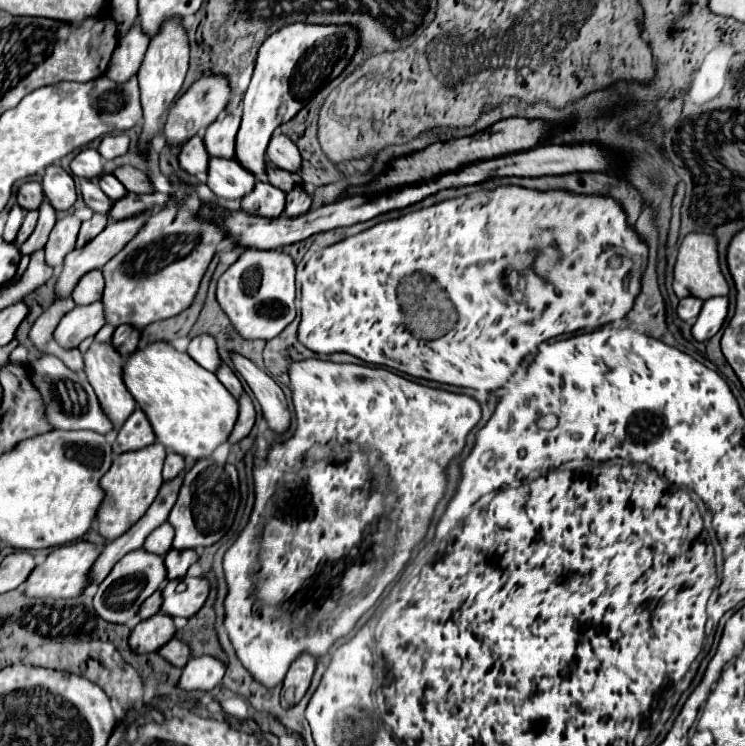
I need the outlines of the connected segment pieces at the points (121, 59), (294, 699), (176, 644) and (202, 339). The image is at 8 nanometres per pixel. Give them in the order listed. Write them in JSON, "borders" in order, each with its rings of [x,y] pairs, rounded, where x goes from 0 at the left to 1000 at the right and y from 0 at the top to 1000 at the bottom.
{"borders":[[[[183,31],[172,42],[172,47],[161,50],[158,63],[153,66],[153,74],[148,79],[142,103],[156,111],[169,111],[180,101],[185,101],[185,92],[191,87],[199,58],[201,58],[201,52],[196,52],[196,47],[191,47],[191,42],[185,42],[185,31]]],[[[405,875],[397,881],[397,886],[389,891],[384,908],[381,908],[381,921],[379,921],[379,948],[395,948],[408,929],[416,921],[416,910],[424,894],[424,883],[416,875]]],[[[231,857],[231,859],[223,862],[212,875],[215,875],[217,881],[223,881],[231,891],[247,894],[247,891],[252,889],[258,873],[255,873],[255,867],[252,867],[250,862],[244,862],[244,859],[239,859],[239,857]]],[[[266,449],[255,457],[252,465],[252,476],[271,489],[274,495],[290,497],[293,487],[295,487],[295,476],[293,476],[293,465],[290,465],[290,454],[285,449]]]]}

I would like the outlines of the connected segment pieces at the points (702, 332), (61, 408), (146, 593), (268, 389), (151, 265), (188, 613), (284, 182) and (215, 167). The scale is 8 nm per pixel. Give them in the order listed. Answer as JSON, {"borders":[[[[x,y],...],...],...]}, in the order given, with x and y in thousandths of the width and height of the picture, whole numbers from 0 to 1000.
{"borders":[[[[964,398],[964,401],[950,401],[945,403],[945,412],[934,428],[934,433],[929,436],[929,449],[934,457],[950,457],[953,452],[958,452],[966,438],[972,436],[977,420],[977,398]]],[[[56,476],[43,489],[43,511],[56,527],[56,535],[62,540],[62,559],[67,559],[67,567],[75,575],[121,575],[134,583],[145,583],[153,570],[145,562],[145,556],[137,551],[134,538],[118,513],[113,500],[102,500],[91,495],[78,479],[72,476]]],[[[193,736],[177,739],[174,744],[166,744],[153,763],[148,765],[148,771],[132,784],[132,792],[126,798],[126,816],[129,822],[145,832],[145,835],[156,835],[156,838],[172,838],[177,830],[183,830],[188,811],[207,795],[212,792],[212,787],[217,784],[217,779],[223,779],[223,760],[220,760],[220,749],[212,744],[201,744]]],[[[314,473],[311,481],[314,481],[317,497],[330,508],[341,532],[346,535],[360,572],[373,583],[384,580],[392,559],[387,551],[387,538],[384,538],[381,524],[373,519],[373,513],[357,497],[344,492],[338,484],[328,481],[319,473]]],[[[228,235],[226,240],[228,240],[226,261],[231,267],[223,272],[223,277],[209,283],[199,294],[199,299],[191,304],[191,310],[183,315],[183,320],[172,326],[153,347],[148,347],[148,353],[137,358],[137,366],[142,374],[142,387],[137,395],[137,403],[142,412],[142,430],[156,438],[164,433],[172,433],[183,441],[193,441],[196,436],[207,430],[228,428],[250,417],[266,393],[268,377],[274,366],[279,363],[279,355],[293,336],[293,328],[301,320],[306,320],[303,318],[306,310],[298,310],[298,304],[290,296],[274,296],[268,291],[268,280],[277,272],[277,267],[266,261],[266,253],[239,235]]],[[[247,773],[247,792],[239,792],[239,779],[226,779],[217,792],[217,819],[228,827],[258,827],[268,819],[282,795],[277,773]]],[[[360,221],[360,224],[357,224],[357,232],[360,232],[360,240],[362,240],[362,245],[365,245],[368,251],[379,253],[381,259],[387,259],[387,256],[389,256],[395,248],[405,245],[403,235],[397,235],[397,232],[389,232],[389,229],[376,229],[373,224],[365,224],[365,221]]],[[[285,210],[279,224],[277,248],[290,259],[293,267],[301,269],[322,269],[341,253],[344,237],[330,224],[325,224],[317,213]]]]}

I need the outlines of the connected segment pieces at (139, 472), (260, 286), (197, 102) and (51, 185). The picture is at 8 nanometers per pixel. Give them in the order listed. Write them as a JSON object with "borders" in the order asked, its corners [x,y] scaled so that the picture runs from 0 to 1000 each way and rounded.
{"borders":[[[[212,591],[193,602],[164,607],[153,615],[148,631],[134,645],[134,650],[142,661],[137,680],[132,682],[132,693],[129,693],[137,720],[153,725],[164,714],[169,714],[199,685],[199,680],[209,669],[212,655],[220,645],[217,642],[220,615],[223,615],[223,599],[217,599],[217,594],[212,594]]],[[[336,331],[295,371],[290,387],[293,406],[328,454],[357,454],[357,457],[368,454],[387,433],[395,430],[397,425],[395,366],[397,355],[387,339],[352,336]]],[[[282,101],[282,103],[271,103],[266,106],[228,146],[226,160],[223,160],[223,170],[220,170],[220,184],[226,192],[247,192],[255,184],[260,184],[271,170],[277,173],[282,165],[287,165],[293,160],[293,154],[301,149],[301,143],[306,141],[311,117],[303,101]]],[[[67,221],[62,224],[62,235],[56,243],[59,261],[67,269],[67,275],[75,283],[91,283],[99,269],[102,269],[102,253],[99,253],[99,240],[91,235],[81,221]]]]}

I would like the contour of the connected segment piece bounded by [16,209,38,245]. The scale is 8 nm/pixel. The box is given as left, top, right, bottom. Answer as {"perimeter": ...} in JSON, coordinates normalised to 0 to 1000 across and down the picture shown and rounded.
{"perimeter":[[[51,280],[38,283],[35,291],[32,291],[32,299],[30,299],[30,304],[27,304],[27,312],[24,312],[24,318],[21,318],[21,328],[27,328],[30,323],[35,323],[35,320],[43,315],[43,310],[46,310],[46,304],[48,304],[48,296],[51,296]]]}

